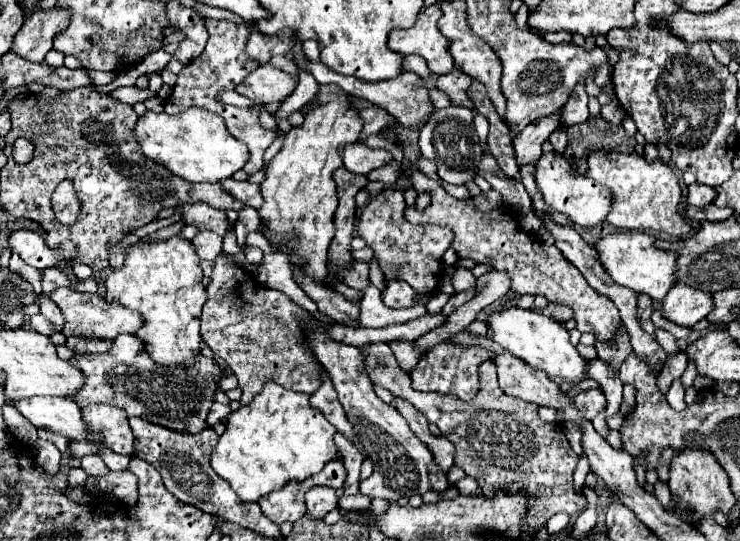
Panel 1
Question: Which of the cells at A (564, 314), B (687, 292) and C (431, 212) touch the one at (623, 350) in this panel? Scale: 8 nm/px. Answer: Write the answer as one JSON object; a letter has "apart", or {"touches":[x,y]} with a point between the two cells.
{"A":"apart","B":"apart","C":{"touches":[611,340]}}

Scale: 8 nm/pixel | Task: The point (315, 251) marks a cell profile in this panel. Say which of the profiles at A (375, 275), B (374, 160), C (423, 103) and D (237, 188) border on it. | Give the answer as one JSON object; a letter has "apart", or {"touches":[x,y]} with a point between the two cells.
{"A":"apart","B":{"touches":[342,151]},"C":{"touches":[339,87]},"D":{"touches":[262,196]}}

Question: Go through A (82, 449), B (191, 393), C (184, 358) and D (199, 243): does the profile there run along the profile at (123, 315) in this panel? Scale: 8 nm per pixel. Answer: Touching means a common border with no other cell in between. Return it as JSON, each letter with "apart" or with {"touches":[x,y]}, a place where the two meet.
{"A":"apart","B":{"touches":[124,333]},"C":{"touches":[128,308]},"D":"apart"}

